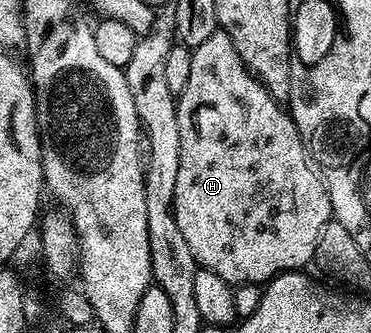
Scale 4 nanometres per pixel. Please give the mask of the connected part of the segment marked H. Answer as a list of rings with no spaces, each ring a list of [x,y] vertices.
[[[217,30],[209,34],[209,38],[201,42],[201,46],[193,49],[189,62],[189,79],[186,80],[183,89],[177,93],[175,109],[177,110],[177,130],[181,130],[181,166],[177,170],[177,186],[175,187],[175,221],[177,230],[181,230],[189,250],[193,250],[196,265],[213,270],[213,274],[221,274],[221,278],[228,280],[232,286],[240,284],[263,286],[283,272],[298,272],[306,269],[312,263],[323,228],[333,220],[331,196],[327,192],[327,185],[320,169],[317,164],[315,169],[315,164],[311,161],[306,146],[303,145],[306,144],[305,138],[292,122],[290,111],[280,101],[274,100],[265,90],[262,82],[243,65],[229,34]]]

